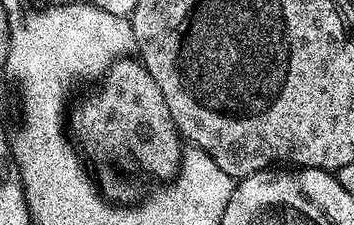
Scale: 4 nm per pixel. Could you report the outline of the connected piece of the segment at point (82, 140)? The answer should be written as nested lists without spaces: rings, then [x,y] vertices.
[[[136,57],[117,59],[97,85],[101,86],[83,95],[74,106],[72,103],[67,114],[67,130],[84,161],[91,167],[92,177],[103,197],[114,204],[133,204],[143,194],[141,177],[154,178],[157,184],[165,184],[176,175],[181,167],[183,139],[175,120],[171,120],[171,112],[167,112],[167,100],[163,100],[159,84],[151,80],[151,72]]]

